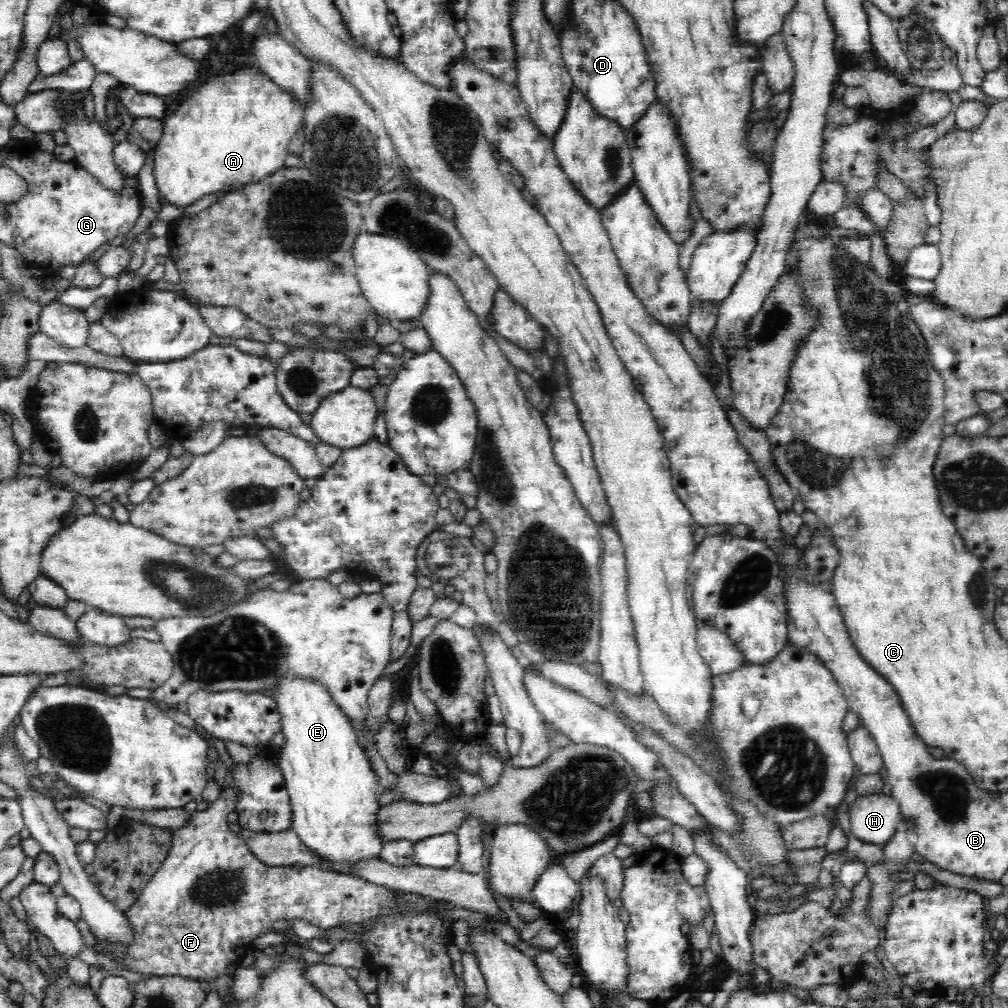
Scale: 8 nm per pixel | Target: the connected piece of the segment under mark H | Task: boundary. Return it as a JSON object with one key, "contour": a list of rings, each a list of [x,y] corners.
{"contour":[[[883,793],[858,796],[849,812],[850,832],[866,844],[882,848],[895,833],[902,815],[900,806]]]}

